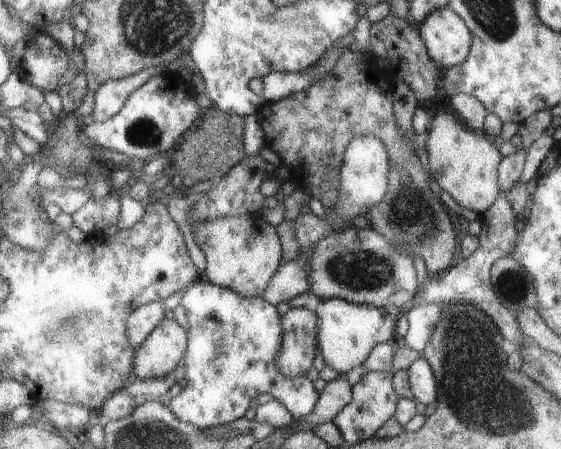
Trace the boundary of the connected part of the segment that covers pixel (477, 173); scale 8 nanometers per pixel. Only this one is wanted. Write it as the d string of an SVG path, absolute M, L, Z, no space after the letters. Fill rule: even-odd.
M445 111L433 115L424 137L430 177L452 197L456 205L482 215L499 192L497 167L501 157L498 150L481 132L467 129L453 114Z

